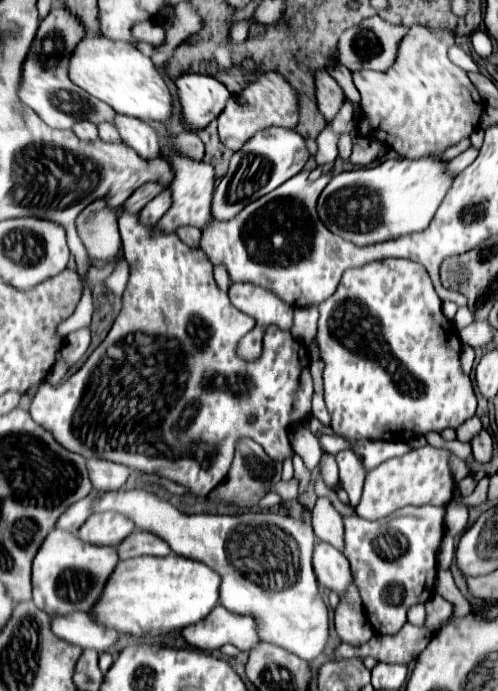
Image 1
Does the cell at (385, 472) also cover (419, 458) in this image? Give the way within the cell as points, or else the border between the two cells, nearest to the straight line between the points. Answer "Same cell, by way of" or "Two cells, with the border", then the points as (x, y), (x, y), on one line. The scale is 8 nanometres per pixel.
Same cell, by way of (403, 470)

